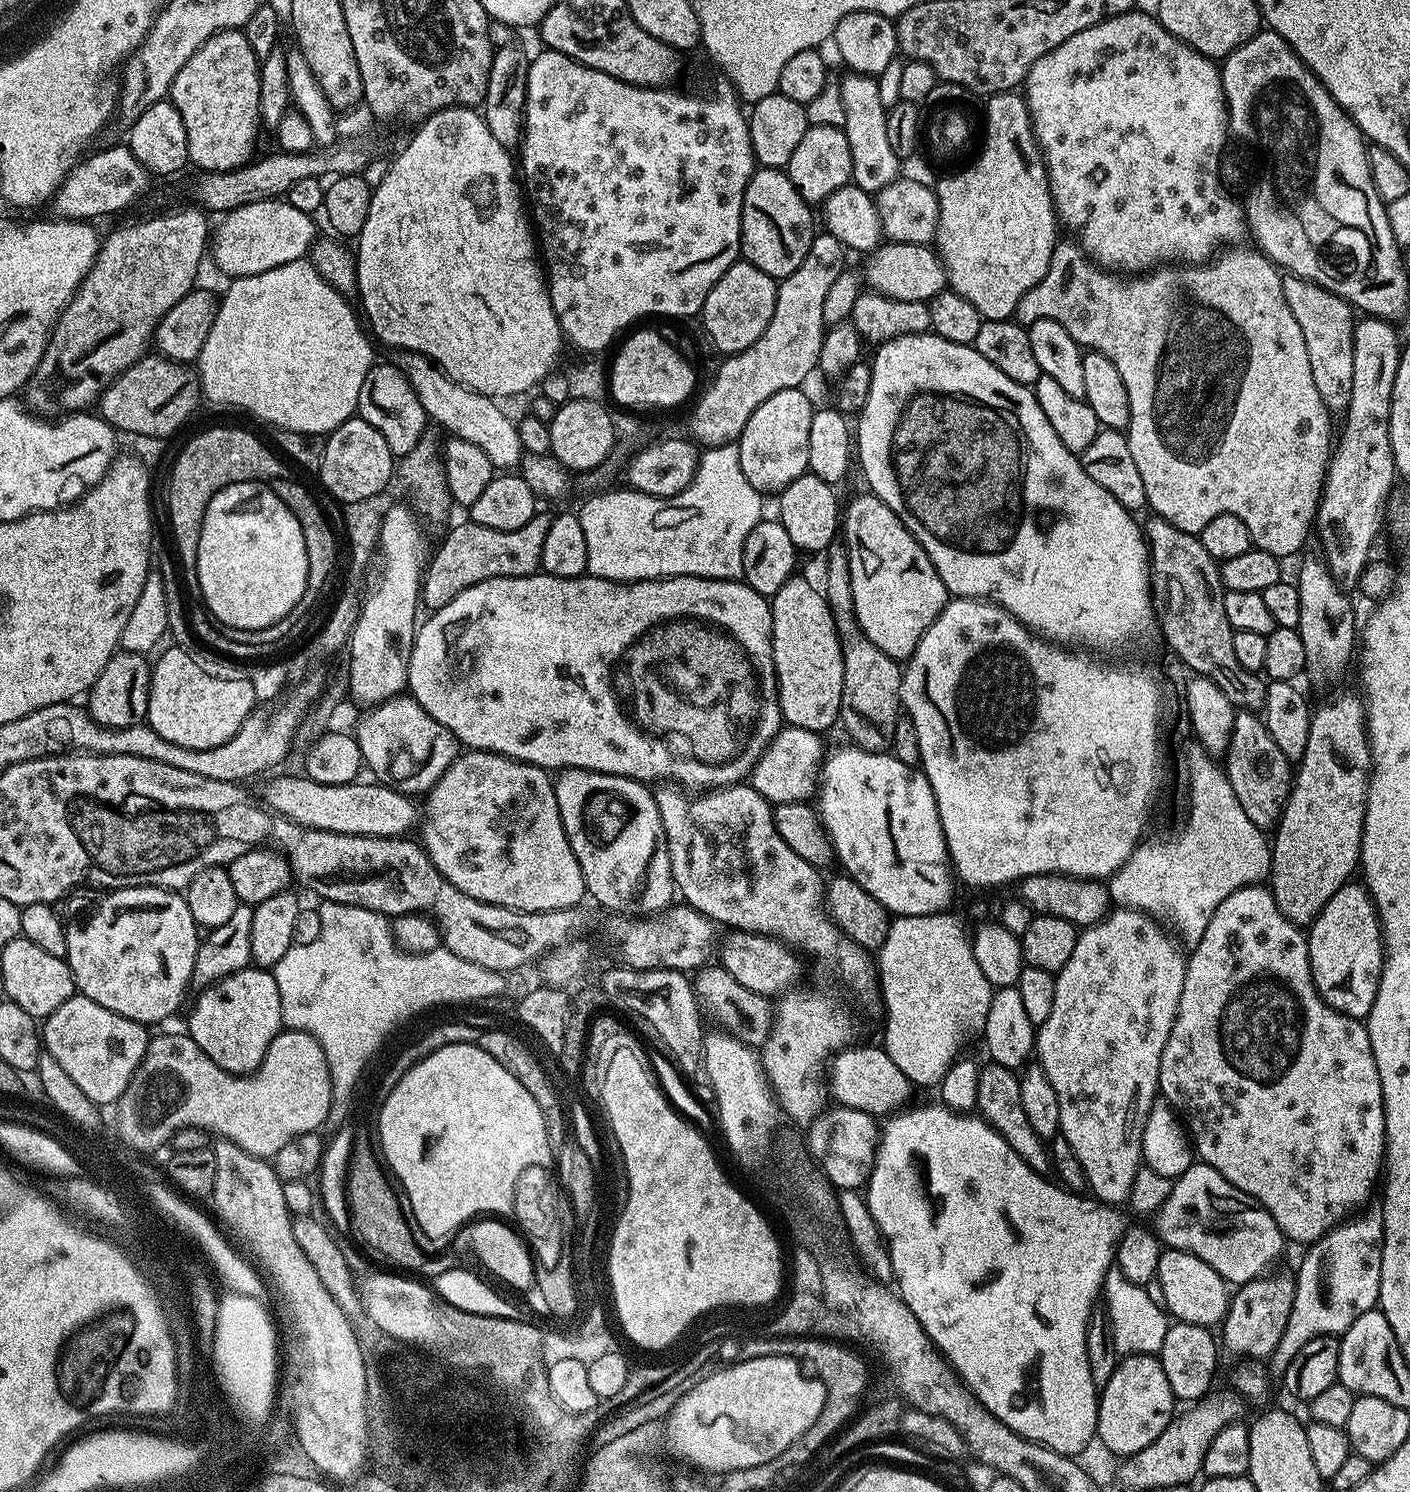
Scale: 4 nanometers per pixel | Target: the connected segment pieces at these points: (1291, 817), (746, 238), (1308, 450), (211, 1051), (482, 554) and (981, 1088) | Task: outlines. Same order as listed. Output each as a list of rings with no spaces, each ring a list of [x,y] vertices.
[[[1336,700],[1326,710],[1313,713],[1310,722],[1310,742],[1306,754],[1298,762],[1292,781],[1292,793],[1280,823],[1274,829],[1270,891],[1278,910],[1285,919],[1297,926],[1311,925],[1316,915],[1334,898],[1342,885],[1349,883],[1351,872],[1357,871],[1360,862],[1360,842],[1364,829],[1364,803],[1368,797],[1368,773],[1371,753],[1364,731],[1363,709],[1359,701]]]
[[[757,167],[744,191],[740,219],[740,256],[749,264],[758,266],[758,270],[770,274],[773,280],[785,280],[787,276],[794,274],[794,270],[798,270],[798,266],[802,266],[802,258],[806,258],[812,245],[814,229],[811,211],[813,212],[813,209],[808,201],[802,198],[802,194],[798,194],[794,182],[790,182],[787,171]]]
[[[1060,242],[1052,251],[1050,266],[1042,282],[1038,282],[1038,286],[1034,286],[1018,302],[1014,319],[1025,326],[1039,320],[1058,322],[1058,326],[1062,326],[1081,349],[1101,352],[1114,362],[1130,394],[1130,422],[1126,429],[1130,455],[1134,457],[1142,482],[1146,485],[1147,507],[1153,508],[1159,519],[1170,522],[1170,526],[1178,526],[1178,530],[1198,534],[1202,526],[1218,518],[1218,514],[1238,514],[1238,518],[1246,522],[1246,530],[1250,530],[1250,538],[1259,551],[1285,558],[1294,555],[1307,542],[1308,531],[1313,531],[1320,493],[1324,491],[1324,478],[1328,474],[1328,462],[1334,455],[1334,428],[1332,432],[1332,420],[1328,417],[1331,416],[1330,409],[1322,402],[1318,386],[1314,386],[1310,357],[1306,355],[1306,338],[1302,338],[1298,321],[1294,314],[1290,314],[1290,306],[1286,306],[1284,281],[1277,265],[1259,251],[1236,251],[1240,250],[1231,251],[1234,253],[1224,257],[1220,264],[1168,266],[1143,278],[1131,279],[1134,281],[1130,284],[1120,284],[1113,280],[1113,275],[1090,263],[1079,247]]]
[[[247,966],[240,972],[232,972],[222,977],[215,984],[208,986],[199,993],[200,998],[188,1018],[187,1035],[218,1065],[222,1070],[234,1076],[247,1076],[256,1071],[266,1058],[266,1050],[270,1042],[282,1030],[282,1002],[278,994],[278,982],[271,971],[255,966]]]
[[[544,510],[537,511],[536,516],[518,530],[490,530],[490,526],[478,526],[471,522],[454,525],[423,571],[419,585],[419,599],[423,607],[425,604],[428,610],[435,610],[446,606],[446,602],[458,598],[462,590],[490,578],[537,575],[541,571],[542,545],[551,525],[552,516]]]
[[[988,1062],[979,1069],[980,1077],[976,1086],[975,1111],[987,1120],[992,1129],[997,1132],[1008,1145],[1029,1164],[1036,1172],[1047,1173],[1050,1168],[1050,1152],[1045,1141],[1040,1139],[1026,1118],[1026,1110],[1020,1105],[1020,1077],[1013,1069],[1003,1068],[1000,1064]]]

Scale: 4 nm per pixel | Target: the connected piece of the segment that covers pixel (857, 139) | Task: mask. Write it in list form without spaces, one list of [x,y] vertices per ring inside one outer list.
[[[848,74],[840,80],[840,89],[842,90],[842,110],[846,110],[846,122],[843,129],[846,134],[846,142],[850,142],[850,158],[852,159],[852,178],[851,183],[857,184],[862,190],[870,194],[875,194],[884,188],[894,179],[897,179],[899,168],[902,168],[900,161],[890,150],[890,141],[886,139],[886,118],[887,111],[884,110],[881,103],[881,95],[877,81],[871,76],[861,74]]]

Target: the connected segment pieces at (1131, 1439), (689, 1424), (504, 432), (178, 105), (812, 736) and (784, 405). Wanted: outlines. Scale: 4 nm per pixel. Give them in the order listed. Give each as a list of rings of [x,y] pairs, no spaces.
[[[1155,1355],[1123,1357],[1099,1393],[1098,1403],[1100,1409],[1095,1439],[1101,1440],[1117,1458],[1146,1450],[1146,1446],[1150,1446],[1158,1434],[1166,1430],[1178,1408],[1177,1398],[1170,1390],[1170,1382],[1166,1382],[1166,1370],[1162,1370]]]
[[[786,1354],[740,1360],[729,1368],[720,1368],[704,1376],[689,1392],[681,1395],[666,1418],[668,1444],[676,1456],[681,1456],[701,1473],[733,1472],[779,1461],[780,1455],[800,1435],[805,1434],[822,1412],[826,1390],[822,1382],[805,1376],[799,1363]]]
[[[401,348],[395,355],[397,355],[394,357],[396,367],[402,370],[402,374],[406,374],[410,386],[414,386],[414,394],[418,394],[418,402],[422,402],[422,410],[426,413],[429,421],[433,425],[439,426],[438,424],[441,424],[449,432],[447,434],[449,437],[457,440],[465,440],[466,442],[474,442],[474,446],[481,448],[490,458],[493,469],[512,470],[517,467],[523,451],[517,421],[515,419],[512,421],[496,405],[499,403],[493,397],[478,394],[474,389],[466,387],[465,384],[460,384],[457,380],[452,380],[431,358],[423,356],[421,352],[411,352],[406,348]]]
[[[225,30],[216,32],[210,37],[205,44],[202,45],[192,55],[190,62],[186,62],[182,66],[182,70],[178,70],[178,74],[172,83],[172,91],[170,93],[172,105],[178,110],[178,114],[182,114],[182,122],[186,122],[186,138],[188,139],[188,158],[189,161],[197,169],[206,172],[229,172],[235,168],[243,168],[245,164],[253,159],[252,151],[256,148],[256,135],[260,132],[260,124],[262,125],[262,117],[260,115],[260,60],[256,58],[254,50],[251,49],[250,42],[245,38],[243,31]]]
[[[781,727],[776,736],[769,741],[768,749],[760,756],[760,761],[752,769],[750,787],[765,796],[769,804],[775,806],[786,802],[808,802],[817,795],[816,783],[822,780],[822,765],[825,763],[824,744],[821,733]]]
[[[803,387],[778,390],[778,394],[770,394],[754,414],[750,414],[750,422],[742,430],[738,441],[740,446],[740,461],[742,462],[742,474],[746,474],[746,482],[754,486],[761,494],[779,494],[784,491],[790,482],[794,482],[800,476],[808,472],[808,455],[810,454],[810,422],[814,411],[814,403],[804,393]]]

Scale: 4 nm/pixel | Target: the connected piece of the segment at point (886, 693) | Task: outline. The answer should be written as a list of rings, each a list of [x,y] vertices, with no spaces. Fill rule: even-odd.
[[[833,542],[826,549],[828,561],[826,562],[826,590],[824,597],[828,599],[830,614],[836,623],[836,633],[842,646],[844,655],[844,677],[842,678],[842,702],[840,703],[839,723],[844,724],[848,736],[855,747],[861,748],[864,752],[888,752],[894,742],[894,730],[896,723],[902,719],[902,705],[900,703],[900,678],[902,668],[895,660],[891,660],[858,626],[854,614],[854,590],[850,586],[850,562],[848,561],[848,547],[842,542]]]

